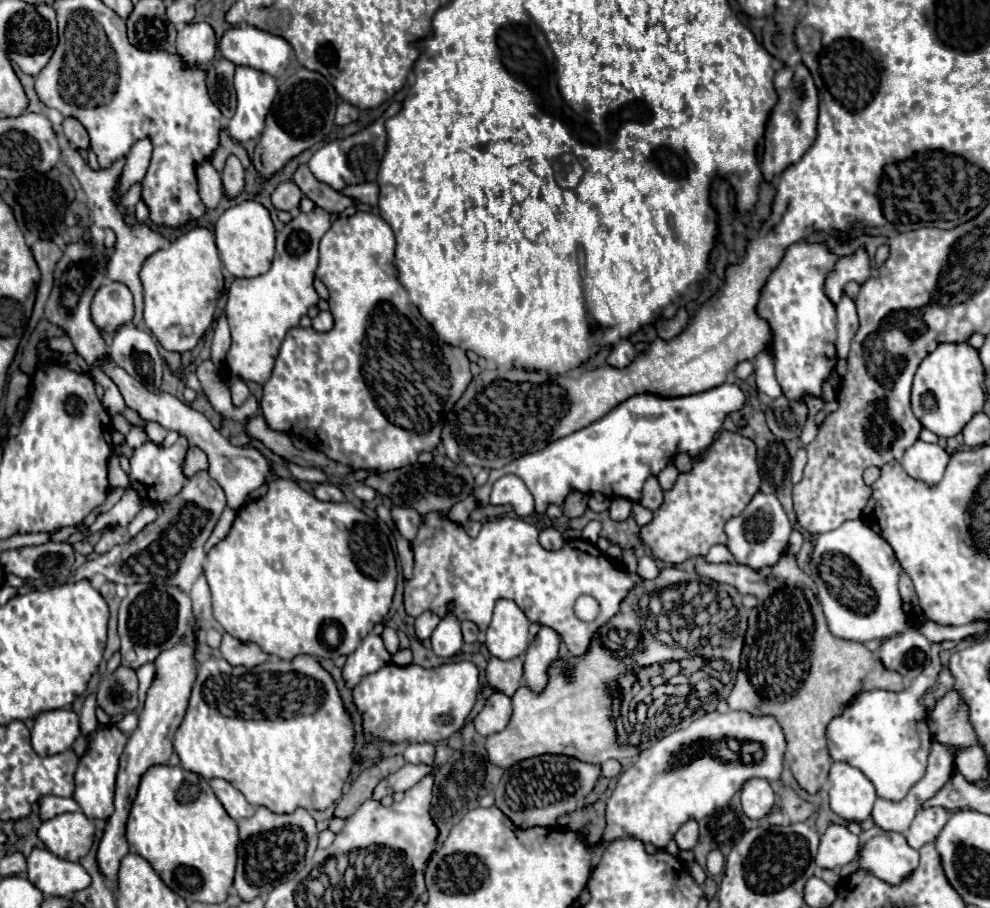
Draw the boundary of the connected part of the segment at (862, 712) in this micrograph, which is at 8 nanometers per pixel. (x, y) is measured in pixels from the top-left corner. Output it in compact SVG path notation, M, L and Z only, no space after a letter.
M934 648L932 664L912 682L904 692L860 692L844 712L828 724L828 750L832 760L846 762L858 768L876 788L876 794L884 800L898 802L926 772L926 756L932 746L928 732L928 712L920 698L936 682L940 672L938 650Z

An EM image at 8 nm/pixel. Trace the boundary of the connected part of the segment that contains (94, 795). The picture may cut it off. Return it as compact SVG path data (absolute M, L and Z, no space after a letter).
M106 726L96 730L90 736L88 748L82 754L82 758L78 760L78 768L74 772L74 800L80 804L82 812L88 818L102 818L108 820L110 814L114 812L112 800L114 800L114 782L116 782L116 772L118 772L118 758L124 752L128 742L128 736L124 732L120 732L116 726Z

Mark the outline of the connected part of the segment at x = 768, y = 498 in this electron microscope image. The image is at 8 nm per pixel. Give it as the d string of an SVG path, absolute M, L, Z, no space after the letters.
M758 492L750 500L750 504L742 510L742 514L738 514L726 522L724 530L728 536L726 546L732 552L732 556L736 558L736 562L750 566L754 570L762 570L762 568L770 568L770 566L778 564L778 560L782 558L784 550L788 548L792 524L780 504L780 500L774 494Z

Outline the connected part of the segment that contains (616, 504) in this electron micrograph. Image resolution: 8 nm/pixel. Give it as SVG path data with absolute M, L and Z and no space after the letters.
M616 498L616 500L612 500L608 512L610 512L612 520L626 520L632 512L632 502L624 500L624 498Z

